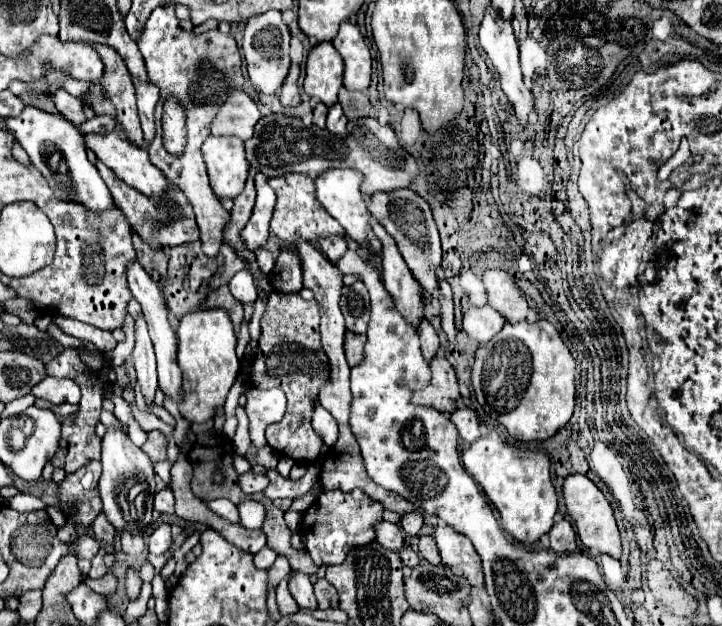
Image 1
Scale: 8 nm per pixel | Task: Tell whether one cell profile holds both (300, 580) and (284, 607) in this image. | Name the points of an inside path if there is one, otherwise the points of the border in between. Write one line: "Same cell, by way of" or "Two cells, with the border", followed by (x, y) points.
Two cells, with the border (287, 578), (288, 589), (291, 591), (291, 594), (293, 595), (293, 598), (295, 599), (295, 602), (299, 605), (300, 609)

